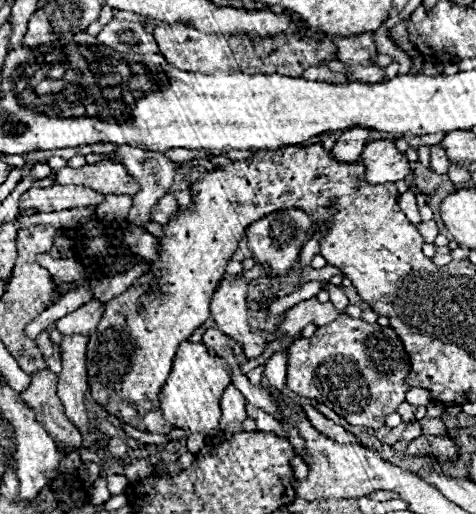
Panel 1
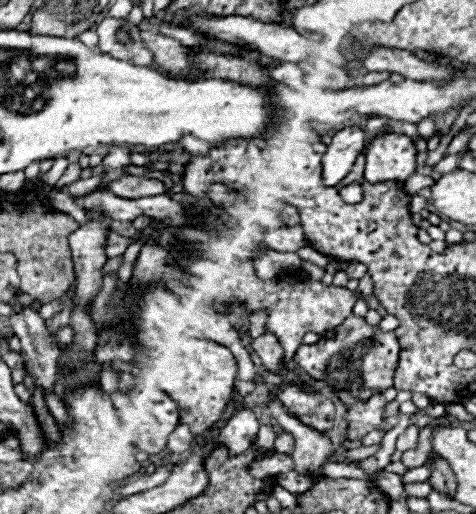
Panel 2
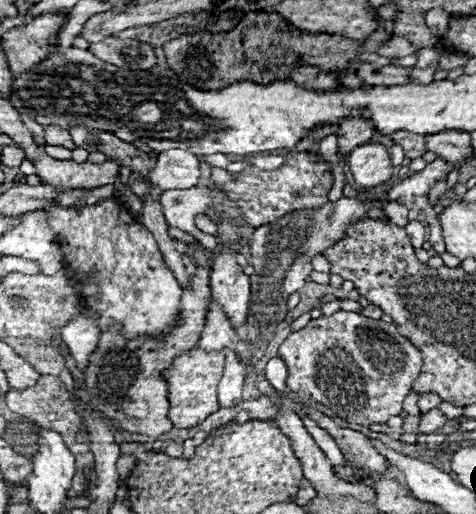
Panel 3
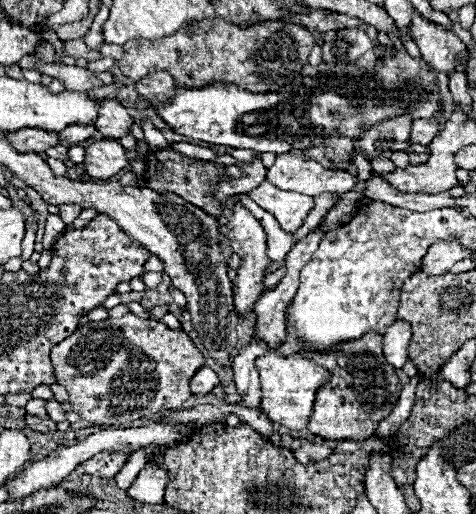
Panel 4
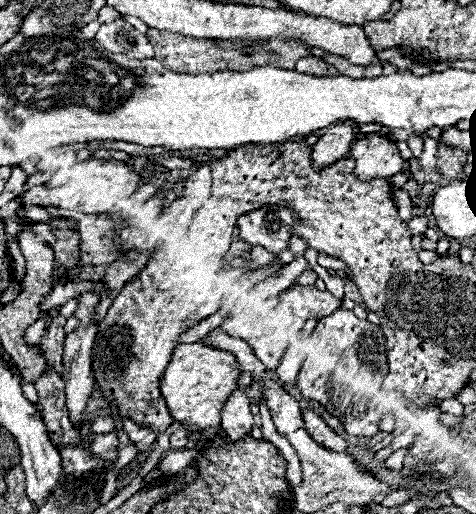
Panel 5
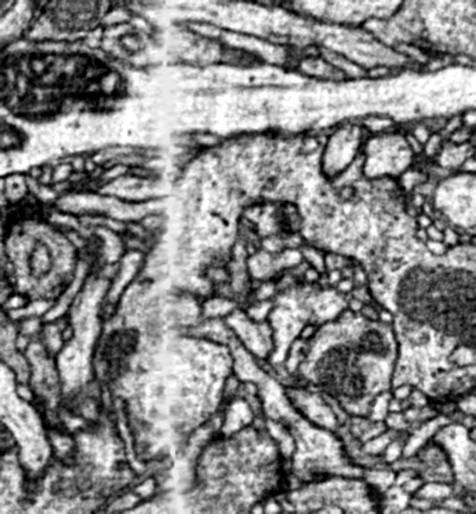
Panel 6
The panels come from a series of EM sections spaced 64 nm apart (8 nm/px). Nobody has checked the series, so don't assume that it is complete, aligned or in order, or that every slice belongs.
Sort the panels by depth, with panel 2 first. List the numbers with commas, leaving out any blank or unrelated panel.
2, 6, 5, 1, 3, 4

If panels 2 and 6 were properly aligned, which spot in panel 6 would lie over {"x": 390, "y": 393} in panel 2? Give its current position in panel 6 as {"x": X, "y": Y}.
{"x": 387, "y": 391}

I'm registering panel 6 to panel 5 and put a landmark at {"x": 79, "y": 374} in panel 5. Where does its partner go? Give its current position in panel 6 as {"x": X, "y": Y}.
{"x": 74, "y": 377}

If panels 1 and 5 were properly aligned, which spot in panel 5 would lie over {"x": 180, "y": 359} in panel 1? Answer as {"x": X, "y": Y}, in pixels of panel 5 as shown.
{"x": 179, "y": 358}

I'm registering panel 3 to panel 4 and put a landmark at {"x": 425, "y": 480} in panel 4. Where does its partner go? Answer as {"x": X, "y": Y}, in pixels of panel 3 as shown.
{"x": 65, "y": 473}

